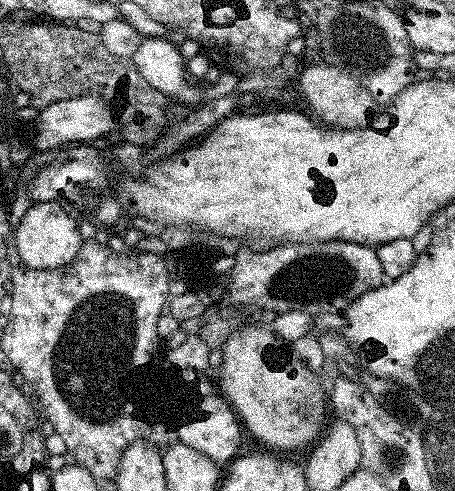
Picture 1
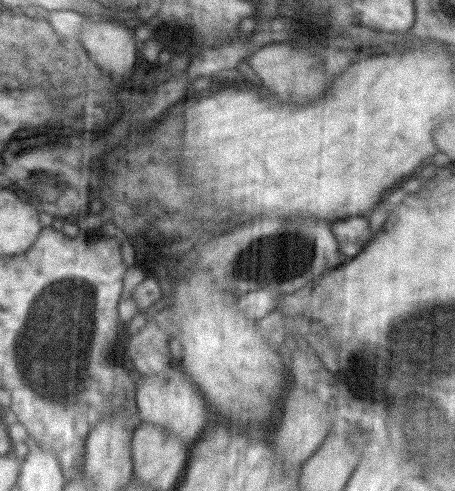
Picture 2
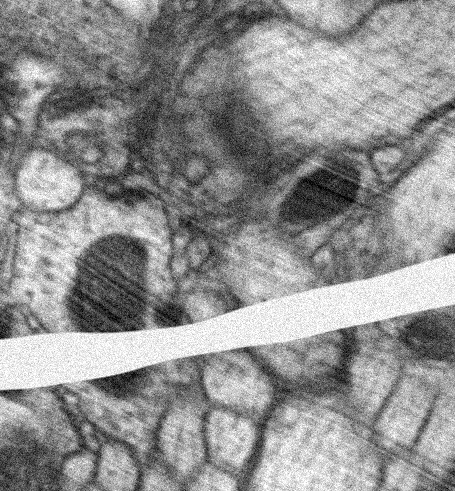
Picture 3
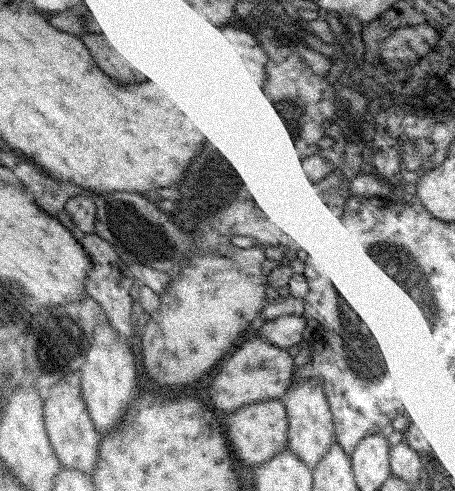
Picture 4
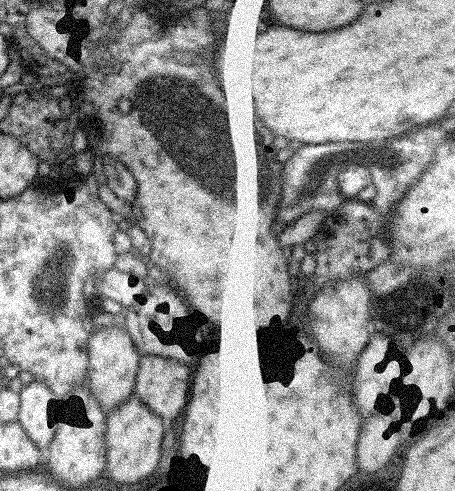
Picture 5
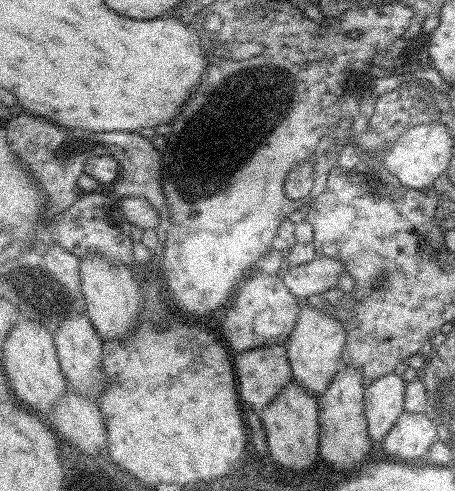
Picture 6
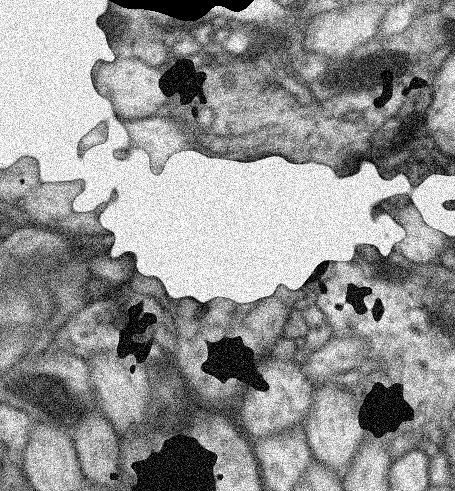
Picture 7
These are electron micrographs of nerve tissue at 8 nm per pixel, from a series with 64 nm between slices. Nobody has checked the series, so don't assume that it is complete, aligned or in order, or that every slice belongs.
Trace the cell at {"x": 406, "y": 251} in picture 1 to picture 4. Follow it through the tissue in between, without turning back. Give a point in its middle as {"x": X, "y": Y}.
{"x": 81, "y": 210}

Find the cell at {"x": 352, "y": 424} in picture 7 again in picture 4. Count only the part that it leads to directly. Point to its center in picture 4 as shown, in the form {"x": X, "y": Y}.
{"x": 310, "y": 430}

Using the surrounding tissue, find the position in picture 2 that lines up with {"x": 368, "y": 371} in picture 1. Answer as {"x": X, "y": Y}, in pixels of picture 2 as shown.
{"x": 329, "y": 350}

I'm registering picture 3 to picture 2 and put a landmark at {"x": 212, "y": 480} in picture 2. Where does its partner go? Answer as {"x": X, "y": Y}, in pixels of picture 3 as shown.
{"x": 284, "y": 454}

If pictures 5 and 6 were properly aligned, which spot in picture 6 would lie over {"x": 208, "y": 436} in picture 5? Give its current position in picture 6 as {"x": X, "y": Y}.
{"x": 216, "y": 430}

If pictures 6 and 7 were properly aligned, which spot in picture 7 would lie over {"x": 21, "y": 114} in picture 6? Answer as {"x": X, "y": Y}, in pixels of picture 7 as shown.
{"x": 24, "y": 224}

